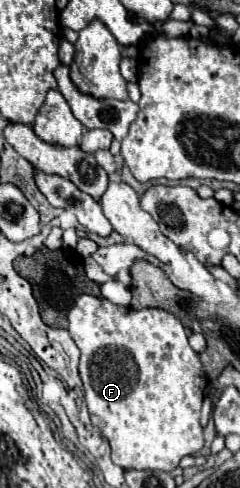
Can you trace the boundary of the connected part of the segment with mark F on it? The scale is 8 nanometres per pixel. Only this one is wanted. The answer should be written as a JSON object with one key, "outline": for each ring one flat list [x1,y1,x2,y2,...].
{"outline":[[80,295,74,303,74,307,68,313,68,331,70,337,74,339,74,343,80,349,80,377,84,383,84,391,86,391,86,403,88,403,88,411,90,411,90,419,92,423,104,433,104,437,108,439,110,447,112,447,112,461,116,465,120,465,122,469,150,469,150,471,172,471,178,467,180,459,184,455,194,455,202,449,204,445,204,435,202,435,202,425,200,425,200,409,202,409,202,399,204,399,204,391,208,385,206,373,202,369,200,357,198,353,188,345,188,337,184,331,184,325,168,311,164,309,132,309,132,307,120,307,114,305,106,299,94,297,94,295]]}

